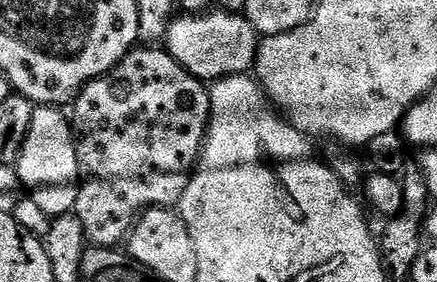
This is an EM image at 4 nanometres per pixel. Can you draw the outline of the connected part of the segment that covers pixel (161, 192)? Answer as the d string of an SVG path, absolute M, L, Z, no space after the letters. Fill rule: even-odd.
M140 46L129 52L121 64L87 84L70 108L80 171L74 215L82 222L87 243L97 248L123 245L136 221L148 209L171 209L179 205L200 162L208 120L212 116L209 89L205 81L189 74L167 50L160 49L159 52L156 48L159 47Z

